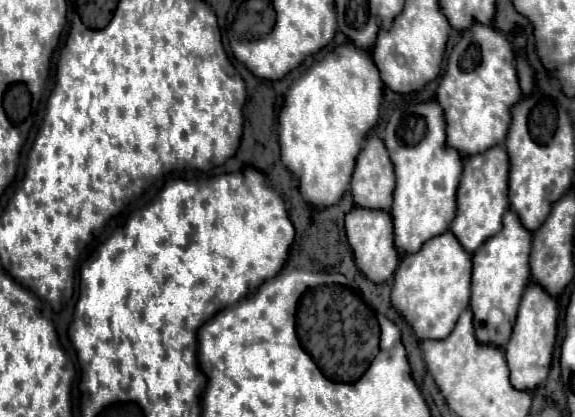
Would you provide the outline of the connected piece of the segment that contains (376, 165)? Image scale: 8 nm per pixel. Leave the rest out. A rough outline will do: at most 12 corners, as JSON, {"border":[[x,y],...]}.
{"border":[[371,136],[351,178],[359,208],[389,212],[395,174]]}

